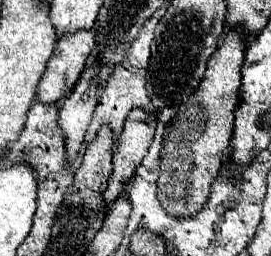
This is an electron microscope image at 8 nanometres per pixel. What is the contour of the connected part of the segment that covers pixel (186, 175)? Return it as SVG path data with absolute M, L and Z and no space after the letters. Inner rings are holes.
M234 29L224 35L222 43L208 59L208 67L198 89L178 109L176 117L164 131L164 143L160 151L158 201L170 217L194 217L204 207L210 195L210 185L216 179L218 169L228 153L242 63L244 43L240 39L240 29Z

